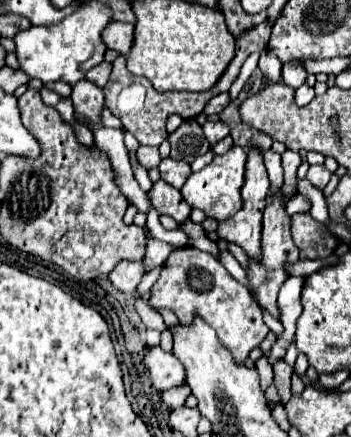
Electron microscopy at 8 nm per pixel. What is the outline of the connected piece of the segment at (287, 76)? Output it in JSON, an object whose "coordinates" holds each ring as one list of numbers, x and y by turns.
{"coordinates":[[290,61,282,65,282,83,290,85,290,87,300,87,306,82,306,73,302,69,300,61]]}

